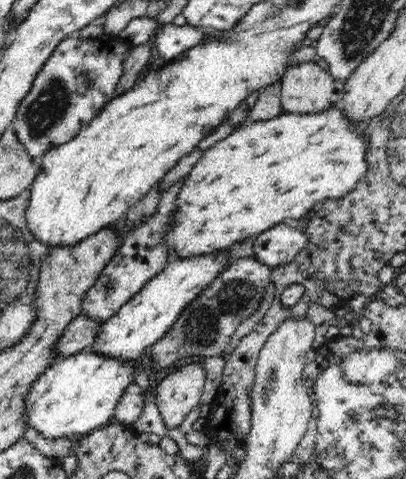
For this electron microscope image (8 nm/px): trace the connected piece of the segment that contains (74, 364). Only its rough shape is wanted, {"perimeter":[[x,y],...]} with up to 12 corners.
{"perimeter":[[89,349],[32,383],[24,423],[77,439],[113,422],[134,365]]}

